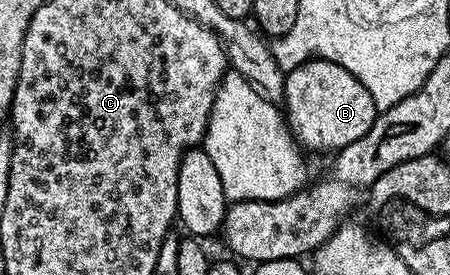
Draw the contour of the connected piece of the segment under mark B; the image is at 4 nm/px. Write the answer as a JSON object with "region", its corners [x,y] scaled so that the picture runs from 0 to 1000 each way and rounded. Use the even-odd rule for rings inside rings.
{"region":[[[704,207],[687,211],[662,247],[633,265],[627,385],[651,502],[678,549],[751,553],[769,538],[769,524],[787,524],[796,495],[813,495],[840,411],[822,335],[804,320],[784,269],[751,233]]]}

